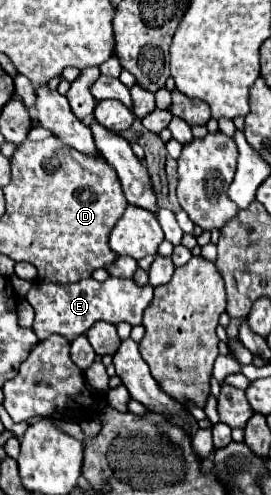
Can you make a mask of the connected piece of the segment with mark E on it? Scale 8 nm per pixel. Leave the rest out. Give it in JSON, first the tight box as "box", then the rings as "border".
{"box":[25,277,153,341],"border":[[[109,277],[103,283],[95,279],[83,279],[75,285],[43,285],[41,281],[35,281],[25,299],[35,309],[33,331],[41,341],[53,333],[59,333],[73,341],[77,335],[83,335],[95,321],[107,321],[113,325],[127,321],[131,325],[139,325],[145,307],[153,299],[153,287],[149,283],[139,287],[133,279],[117,277]]]}

